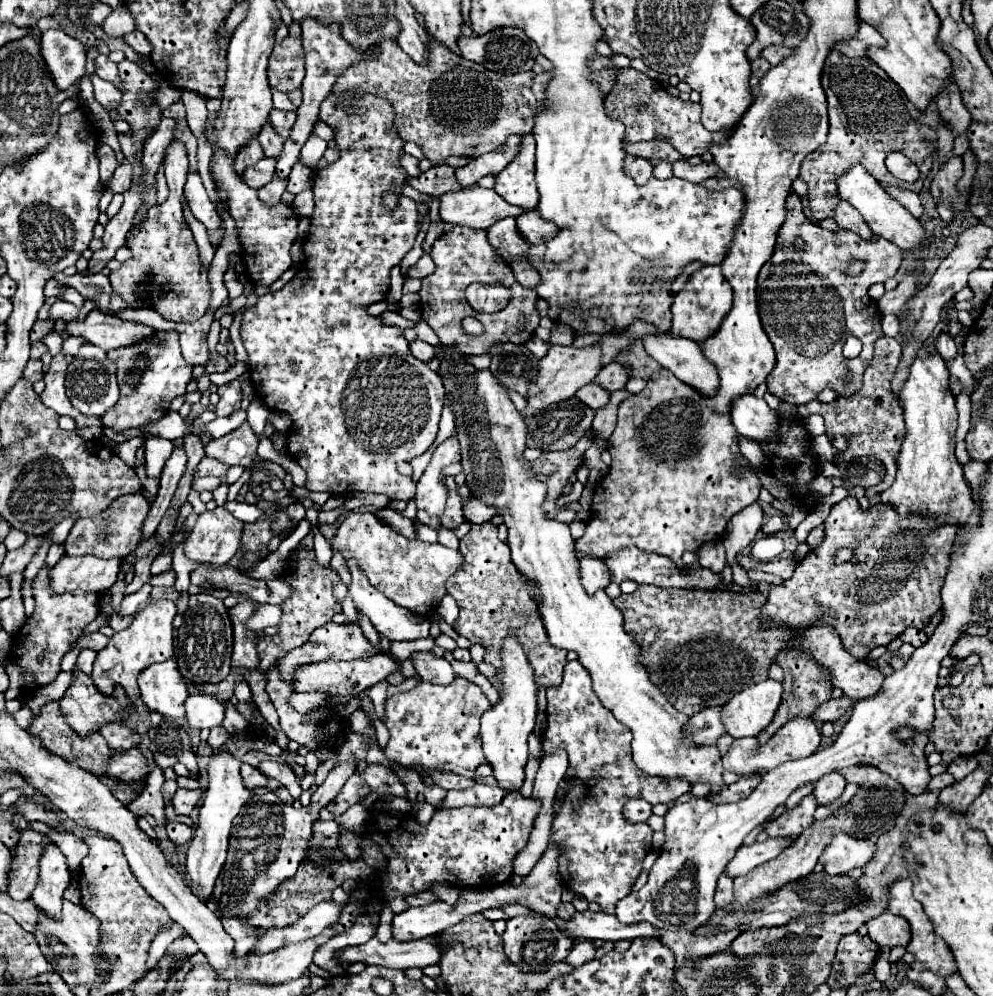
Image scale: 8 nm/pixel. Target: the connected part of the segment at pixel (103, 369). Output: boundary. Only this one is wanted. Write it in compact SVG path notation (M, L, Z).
M91 343L83 345L77 353L77 357L69 363L67 367L67 379L65 379L65 387L67 387L67 397L69 401L83 413L83 415L91 415L91 417L103 417L103 413L111 407L117 405L119 401L119 387L117 387L117 379L115 379L115 363L111 363L107 359L107 353Z

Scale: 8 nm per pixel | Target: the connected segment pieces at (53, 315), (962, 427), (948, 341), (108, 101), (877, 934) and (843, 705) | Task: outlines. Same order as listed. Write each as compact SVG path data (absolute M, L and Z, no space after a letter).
M57 301L55 305L51 305L49 309L49 321L57 321L57 319L63 319L63 321L73 321L77 317L79 309L73 307L71 303L65 303L65 301Z
M965 393L957 395L957 411L959 411L959 425L957 425L957 441L965 441L965 435L969 431L969 413L971 413L971 405L969 405L969 397L965 397Z
M947 333L939 335L937 351L941 353L941 357L943 357L943 361L945 361L945 363L949 363L949 361L953 361L953 359L957 357L957 345L955 345L955 341L953 341Z
M91 75L91 83L93 83L93 91L95 91L95 99L105 107L111 109L115 105L113 99L119 99L119 91L113 83L101 79L99 75Z
M889 911L881 913L879 917L873 917L865 923L869 937L881 945L881 947L895 947L895 945L907 945L911 935L909 935L909 923L899 917L893 915Z
M841 697L841 699L829 699L825 701L821 707L817 707L811 715L813 721L835 721L839 719L847 709L849 709L849 703L855 703L855 699L849 699L849 697Z

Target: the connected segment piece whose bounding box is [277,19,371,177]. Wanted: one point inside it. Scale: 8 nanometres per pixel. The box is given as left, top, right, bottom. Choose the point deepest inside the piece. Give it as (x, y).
(326, 53)

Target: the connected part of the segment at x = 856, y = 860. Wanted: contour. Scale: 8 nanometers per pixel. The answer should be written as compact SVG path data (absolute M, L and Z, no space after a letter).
M833 831L831 843L823 849L819 863L823 863L823 869L829 875L847 873L855 867L863 867L867 859L871 859L875 851L873 839L853 839L851 835L843 831Z

